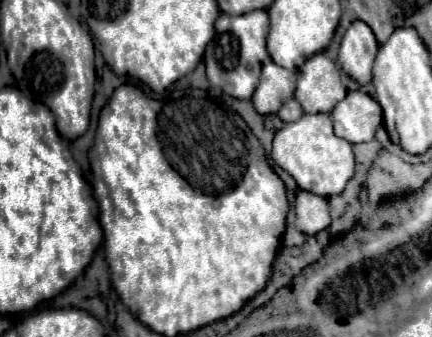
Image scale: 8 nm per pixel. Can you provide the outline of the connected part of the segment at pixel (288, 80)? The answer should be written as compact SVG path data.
M267 60L251 102L259 114L277 114L279 108L293 98L293 90L295 74L283 66L277 66L273 60Z

